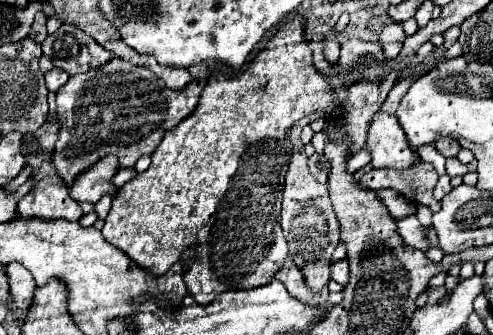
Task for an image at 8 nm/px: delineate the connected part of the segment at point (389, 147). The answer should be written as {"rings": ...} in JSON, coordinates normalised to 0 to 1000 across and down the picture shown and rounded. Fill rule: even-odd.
{"rings":[[[761,337],[748,397],[744,433],[753,445],[761,504],[834,504],[854,481],[850,457],[826,433],[826,409],[801,343]]]}

